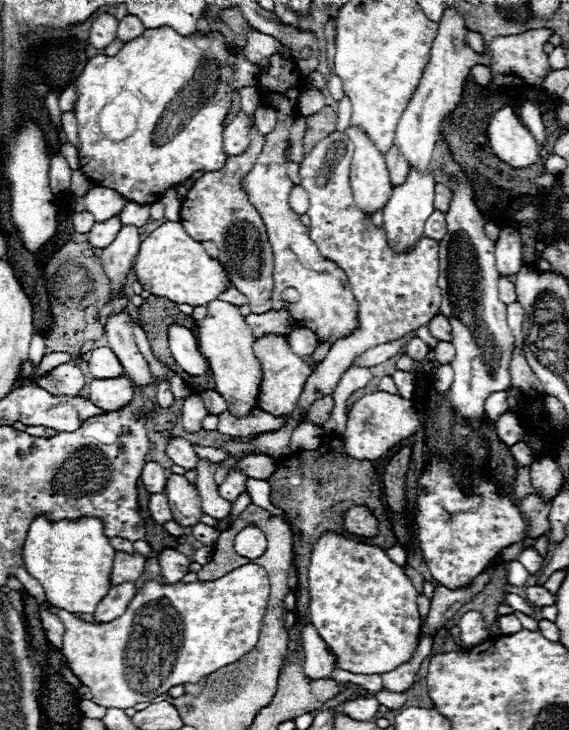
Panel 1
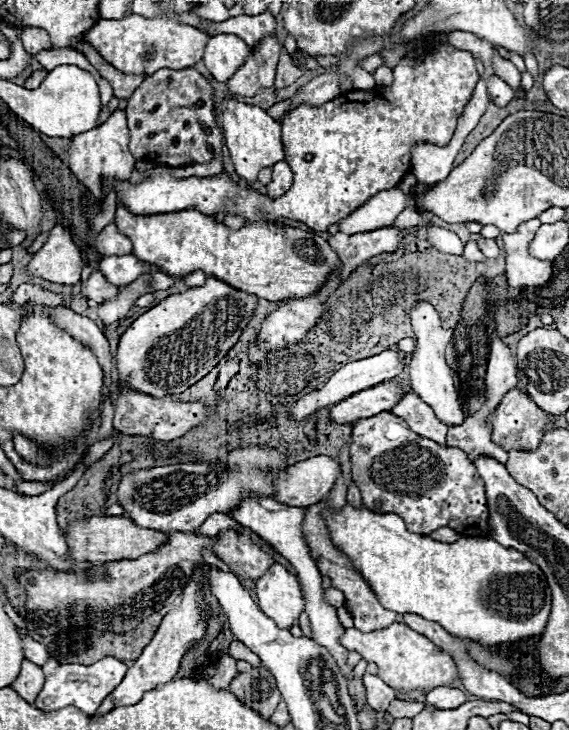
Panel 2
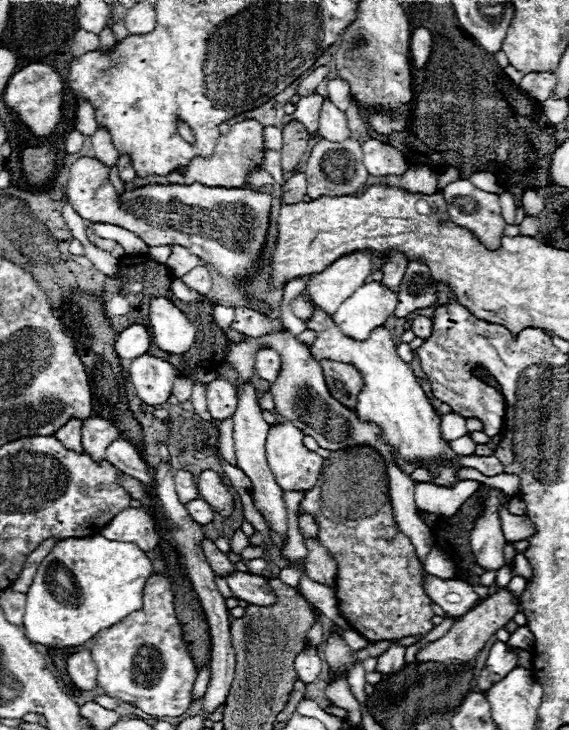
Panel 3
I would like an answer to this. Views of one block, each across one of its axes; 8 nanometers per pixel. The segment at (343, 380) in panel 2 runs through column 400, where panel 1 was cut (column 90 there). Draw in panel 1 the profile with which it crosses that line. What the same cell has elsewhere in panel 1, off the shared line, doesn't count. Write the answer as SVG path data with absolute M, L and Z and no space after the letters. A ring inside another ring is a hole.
M108 346L96 348L96 350L90 352L88 370L94 378L116 378L116 376L124 374L120 360L116 358L112 348L108 348Z

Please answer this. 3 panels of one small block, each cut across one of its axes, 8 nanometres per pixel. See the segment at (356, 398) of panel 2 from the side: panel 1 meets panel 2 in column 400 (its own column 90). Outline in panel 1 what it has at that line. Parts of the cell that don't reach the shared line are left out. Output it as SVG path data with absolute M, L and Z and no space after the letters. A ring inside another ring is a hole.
M128 376L118 378L96 378L90 382L88 398L102 410L118 410L134 398L132 382Z

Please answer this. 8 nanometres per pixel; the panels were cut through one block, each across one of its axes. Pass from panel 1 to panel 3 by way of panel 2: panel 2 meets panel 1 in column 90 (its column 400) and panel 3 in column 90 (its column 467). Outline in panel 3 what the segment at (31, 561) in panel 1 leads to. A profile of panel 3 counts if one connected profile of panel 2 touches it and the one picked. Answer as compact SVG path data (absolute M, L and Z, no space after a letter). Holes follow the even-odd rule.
M102 536L88 538L66 538L58 542L52 552L40 562L32 584L26 592L26 612L24 612L24 634L32 644L44 644L54 648L80 646L88 642L94 634L112 624L120 622L134 610L142 608L142 588L152 576L152 562L136 544L106 540Z

